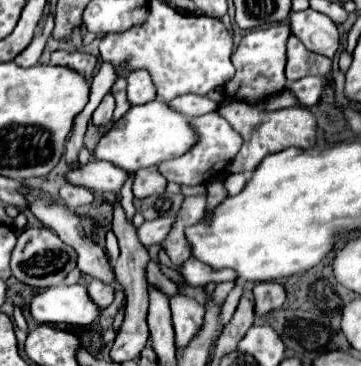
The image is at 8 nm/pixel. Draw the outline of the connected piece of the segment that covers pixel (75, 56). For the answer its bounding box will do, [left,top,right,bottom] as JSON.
[51,52,97,76]

